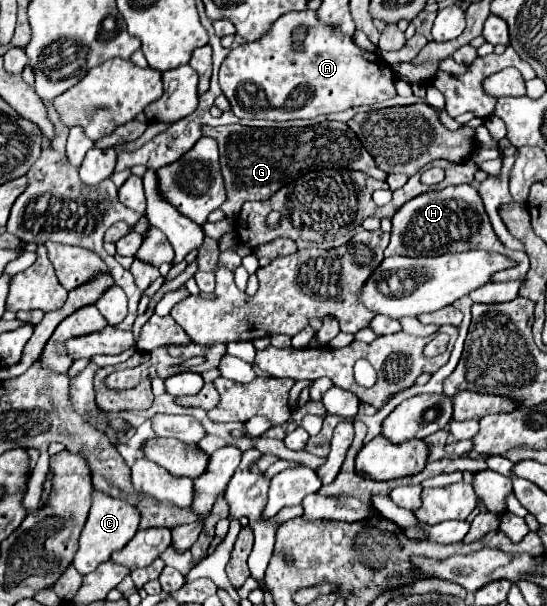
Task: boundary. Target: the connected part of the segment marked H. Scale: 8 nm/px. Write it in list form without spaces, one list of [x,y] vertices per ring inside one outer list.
[[[459,184],[459,186],[447,186],[441,190],[429,190],[419,194],[419,198],[411,198],[411,202],[403,204],[395,216],[393,216],[393,228],[391,228],[391,242],[385,248],[385,256],[441,256],[445,252],[463,252],[463,250],[489,250],[489,252],[501,252],[505,256],[511,256],[519,262],[519,266],[511,270],[503,270],[495,274],[495,282],[501,280],[515,280],[525,278],[529,264],[525,252],[509,250],[501,244],[497,234],[493,232],[493,226],[489,222],[489,216],[485,212],[483,200],[475,186],[471,184]]]

